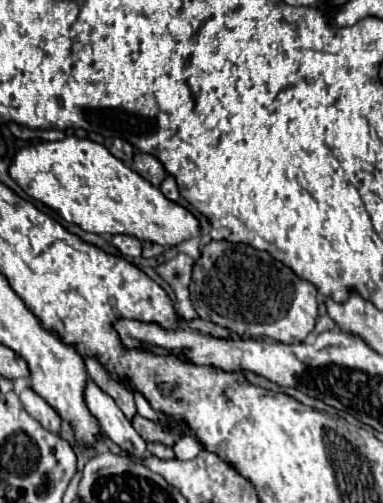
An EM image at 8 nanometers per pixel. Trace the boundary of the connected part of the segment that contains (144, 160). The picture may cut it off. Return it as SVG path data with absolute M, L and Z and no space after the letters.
M136 152L134 162L132 162L132 170L154 186L160 186L162 180L166 178L166 170L160 164L160 160L156 160L150 154L142 154L142 152Z

